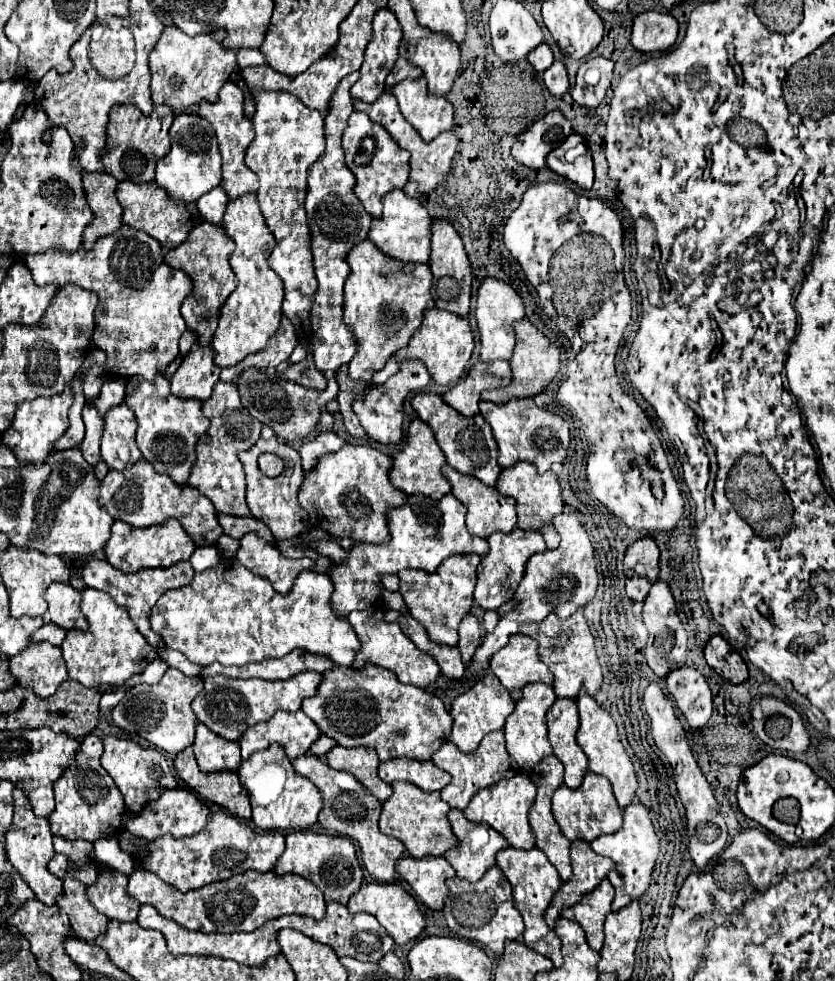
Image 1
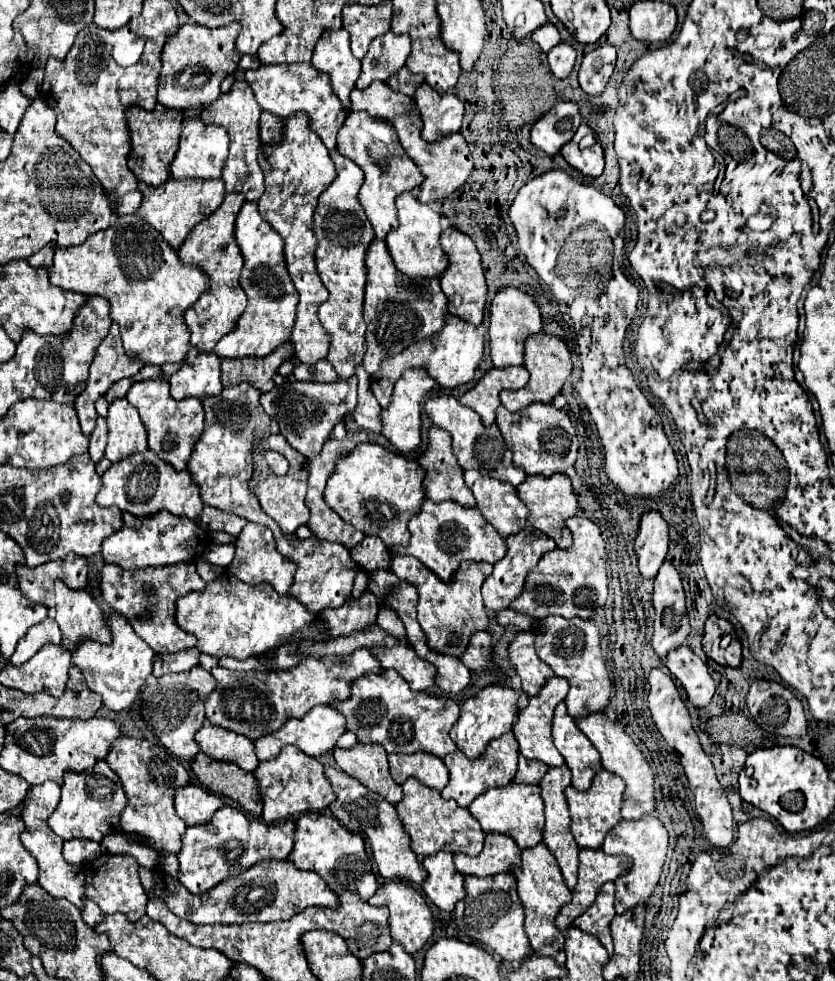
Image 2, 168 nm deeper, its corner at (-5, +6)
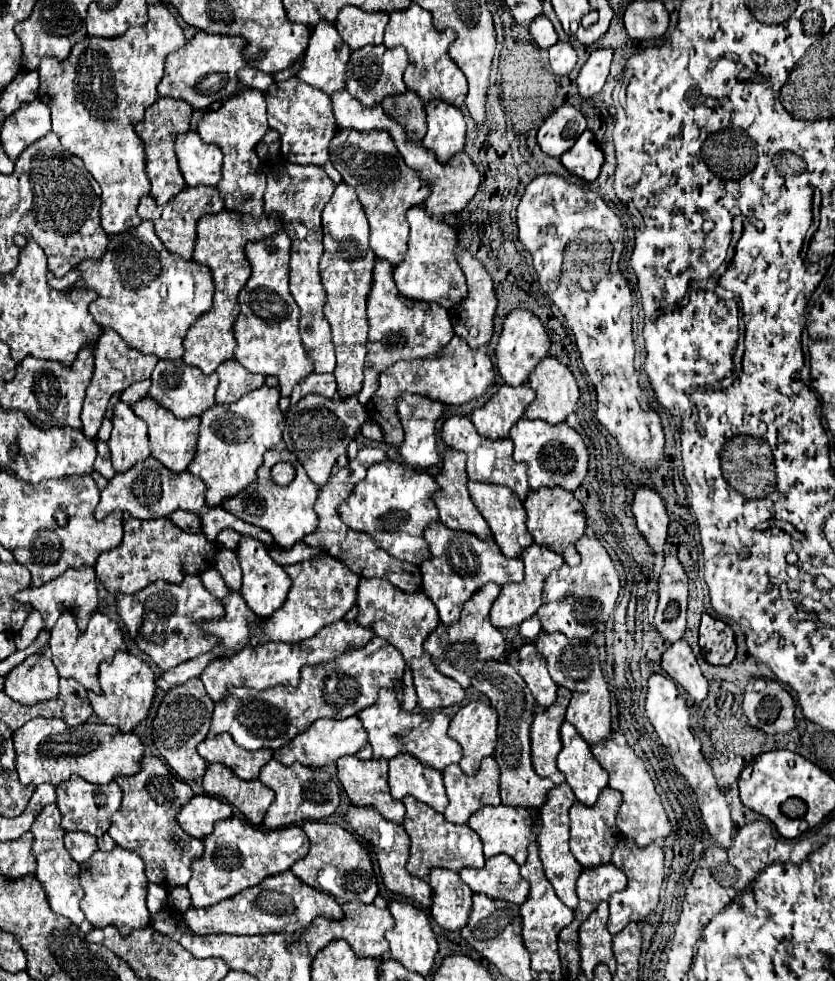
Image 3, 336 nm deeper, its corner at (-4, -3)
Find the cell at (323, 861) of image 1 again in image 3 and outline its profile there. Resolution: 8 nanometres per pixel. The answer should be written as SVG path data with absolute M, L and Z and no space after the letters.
M305 822L303 830L311 844L309 854L299 862L295 862L291 872L305 884L321 892L333 894L333 898L339 904L345 904L349 900L361 900L365 904L373 904L379 888L377 888L377 876L373 872L373 864L367 848L351 832L347 832L337 824Z

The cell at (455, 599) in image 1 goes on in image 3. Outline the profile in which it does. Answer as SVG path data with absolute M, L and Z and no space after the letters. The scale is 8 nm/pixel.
M487 582L485 586L481 586L481 590L477 590L465 602L459 622L455 622L453 626L443 626L439 622L439 626L429 634L429 638L423 644L423 650L431 656L431 662L435 664L435 668L441 674L457 680L463 688L471 686L473 674L477 674L477 670L481 670L485 660L489 660L489 658L505 660L503 634L489 622L489 606L493 604L493 598L499 594L499 590L501 590L501 586L497 586L495 582Z

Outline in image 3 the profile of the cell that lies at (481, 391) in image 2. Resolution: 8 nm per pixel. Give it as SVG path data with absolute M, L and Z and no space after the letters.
M507 384L499 386L497 392L477 410L473 410L471 420L479 434L485 438L497 440L509 436L511 426L523 416L523 410L527 404L535 400L535 392L521 384L517 388L511 388Z

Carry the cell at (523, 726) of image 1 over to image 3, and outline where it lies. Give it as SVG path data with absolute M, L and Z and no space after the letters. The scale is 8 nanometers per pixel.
M567 688L557 690L557 700L535 714L531 724L531 758L533 768L539 776L545 776L553 780L553 784L565 782L565 776L559 772L555 758L561 752L561 738L559 728L565 720L565 710L571 700L571 694Z

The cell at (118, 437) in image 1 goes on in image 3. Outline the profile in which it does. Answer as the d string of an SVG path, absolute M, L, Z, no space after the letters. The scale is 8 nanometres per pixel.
M119 402L113 410L113 432L107 444L117 472L129 470L135 462L145 460L151 454L145 420L139 418L125 402Z

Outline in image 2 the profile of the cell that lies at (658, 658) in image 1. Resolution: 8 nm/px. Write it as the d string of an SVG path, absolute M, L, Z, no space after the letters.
M664 561L654 577L654 609L652 647L664 659L668 651L684 645L690 635L682 579L670 561Z

